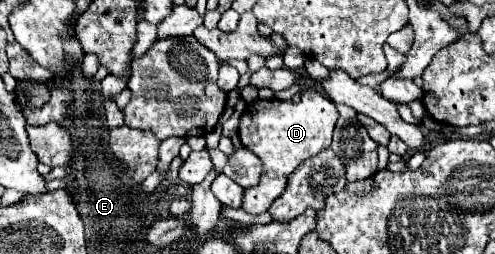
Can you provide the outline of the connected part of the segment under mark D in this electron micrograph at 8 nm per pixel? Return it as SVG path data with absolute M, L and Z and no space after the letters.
M304 90L302 92L302 100L296 104L296 102L282 102L282 100L256 100L252 104L248 104L248 108L244 110L242 114L242 120L240 120L240 140L242 140L242 146L248 148L250 152L254 152L260 160L262 160L262 176L260 176L260 182L252 188L246 188L244 190L244 198L242 198L242 208L248 212L248 214L262 214L270 208L270 204L280 198L284 194L284 188L286 188L286 180L288 176L310 156L318 154L320 150L328 148L330 142L332 142L332 132L336 128L336 120L338 120L338 110L334 106L332 100L328 100L324 94L316 92L316 90Z

